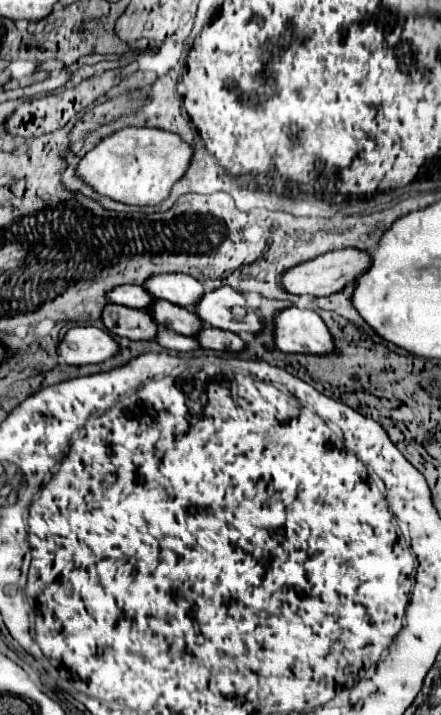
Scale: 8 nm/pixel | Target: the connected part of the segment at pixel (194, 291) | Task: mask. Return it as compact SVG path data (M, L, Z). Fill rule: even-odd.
M182 273L154 275L144 285L154 297L166 299L170 303L176 303L176 305L182 305L188 309L194 309L194 305L198 303L198 297L202 297L202 293L204 293L202 283L198 283L198 281L194 281L194 277L182 275Z

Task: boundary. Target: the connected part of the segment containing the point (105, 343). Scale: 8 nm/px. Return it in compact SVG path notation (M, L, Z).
M76 325L68 329L66 337L58 345L58 353L68 365L104 363L106 359L118 355L118 351L120 345L108 331L92 325Z

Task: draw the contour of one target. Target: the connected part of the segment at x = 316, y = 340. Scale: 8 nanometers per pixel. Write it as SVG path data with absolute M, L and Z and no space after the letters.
M290 307L276 315L276 347L284 353L330 355L334 339L316 311Z

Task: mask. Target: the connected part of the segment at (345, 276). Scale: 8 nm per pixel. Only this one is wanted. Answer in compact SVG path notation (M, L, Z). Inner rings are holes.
M358 249L328 251L328 253L322 253L320 257L314 257L310 261L296 265L294 269L286 269L286 273L282 273L282 277L280 277L280 285L286 293L292 293L292 295L324 297L324 295L332 295L332 293L344 289L358 275L362 275L368 267L370 267L370 255L364 251L358 251Z

